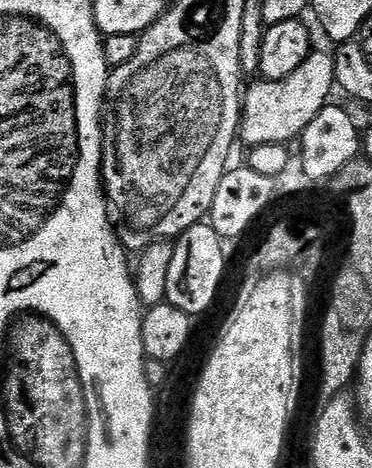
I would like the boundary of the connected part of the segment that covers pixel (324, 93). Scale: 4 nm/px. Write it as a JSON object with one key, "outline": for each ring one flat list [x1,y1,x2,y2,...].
{"outline":[[311,51,302,66,285,81,257,82,245,90,242,99,239,140,249,148,266,143,287,144,299,138,318,111,329,104,336,87,335,56,331,52]]}

